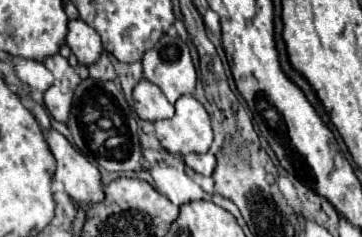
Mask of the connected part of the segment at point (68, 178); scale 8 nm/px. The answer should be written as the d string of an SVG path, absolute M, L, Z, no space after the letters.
M55 128L43 132L43 136L51 154L57 160L55 180L63 182L65 192L75 202L91 204L103 200L103 184L99 170L81 152L77 152L69 144L69 140L63 134L59 134Z

